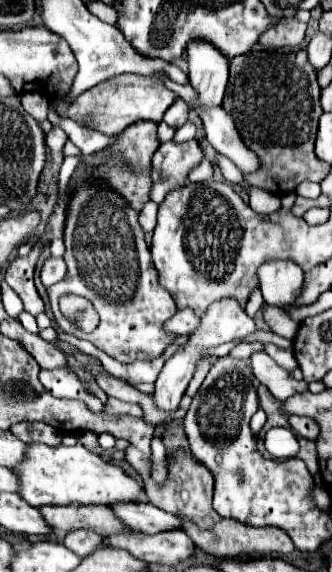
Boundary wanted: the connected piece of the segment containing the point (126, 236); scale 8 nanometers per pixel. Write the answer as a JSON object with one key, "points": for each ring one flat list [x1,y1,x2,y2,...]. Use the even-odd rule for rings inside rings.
{"points":[[81,174,81,186,77,186,69,200,65,224,67,278,47,290,57,324,65,332,93,342,99,350,119,362,153,360,175,340,173,334,163,330,163,322,177,312,177,306,171,294,155,282,151,252,145,244,137,216,139,214,129,210,127,202,123,202,119,194,99,192,91,182,87,182,87,176],[61,294,77,294,91,300,101,316,101,324,91,334,83,334,69,318,61,318,57,304]]}

